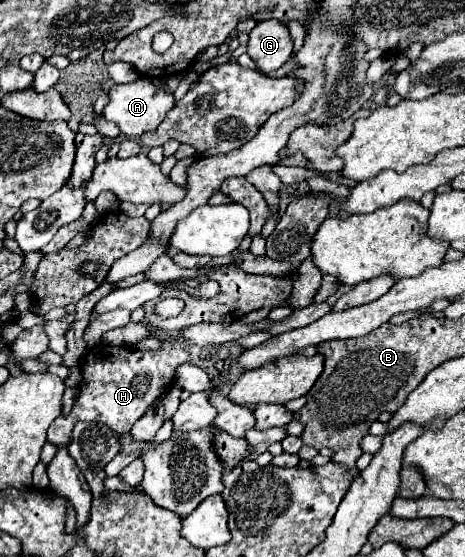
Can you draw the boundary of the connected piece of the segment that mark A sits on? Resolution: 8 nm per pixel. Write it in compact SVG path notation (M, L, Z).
M139 77L133 83L115 85L109 91L109 103L103 109L103 115L107 121L115 121L125 137L133 139L133 137L141 137L143 133L155 131L159 123L167 117L167 113L173 109L173 105L175 105L175 99L171 93L157 89L147 77Z

